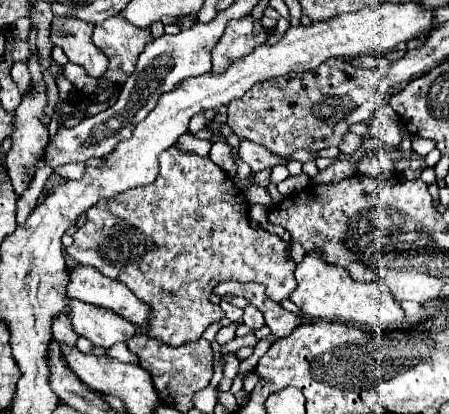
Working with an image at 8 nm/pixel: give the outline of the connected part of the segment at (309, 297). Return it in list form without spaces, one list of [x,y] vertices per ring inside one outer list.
[[[312,249],[306,253],[302,263],[296,267],[296,281],[298,287],[292,291],[290,301],[300,307],[300,311],[318,321],[340,321],[340,323],[352,323],[363,331],[388,331],[388,329],[400,329],[406,327],[404,311],[396,305],[386,285],[378,283],[360,283],[348,275],[342,267],[330,265],[324,261],[320,249]]]

